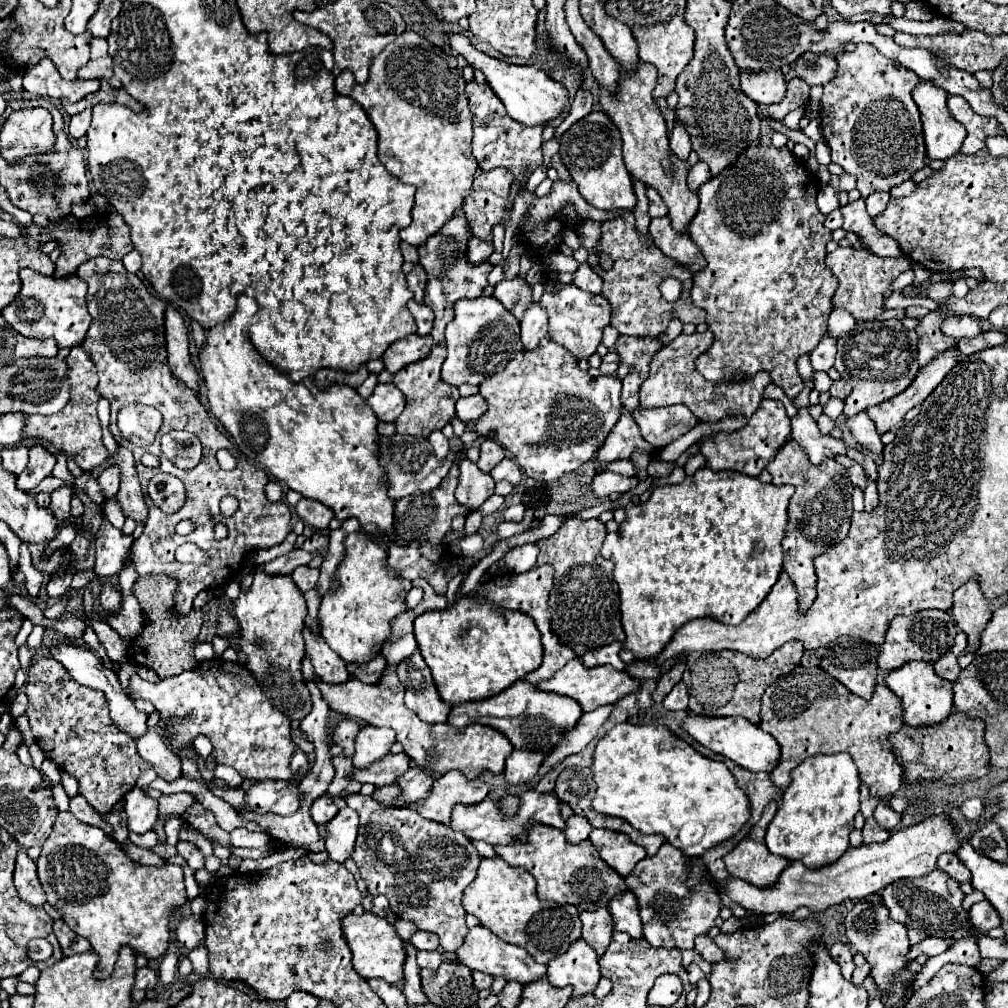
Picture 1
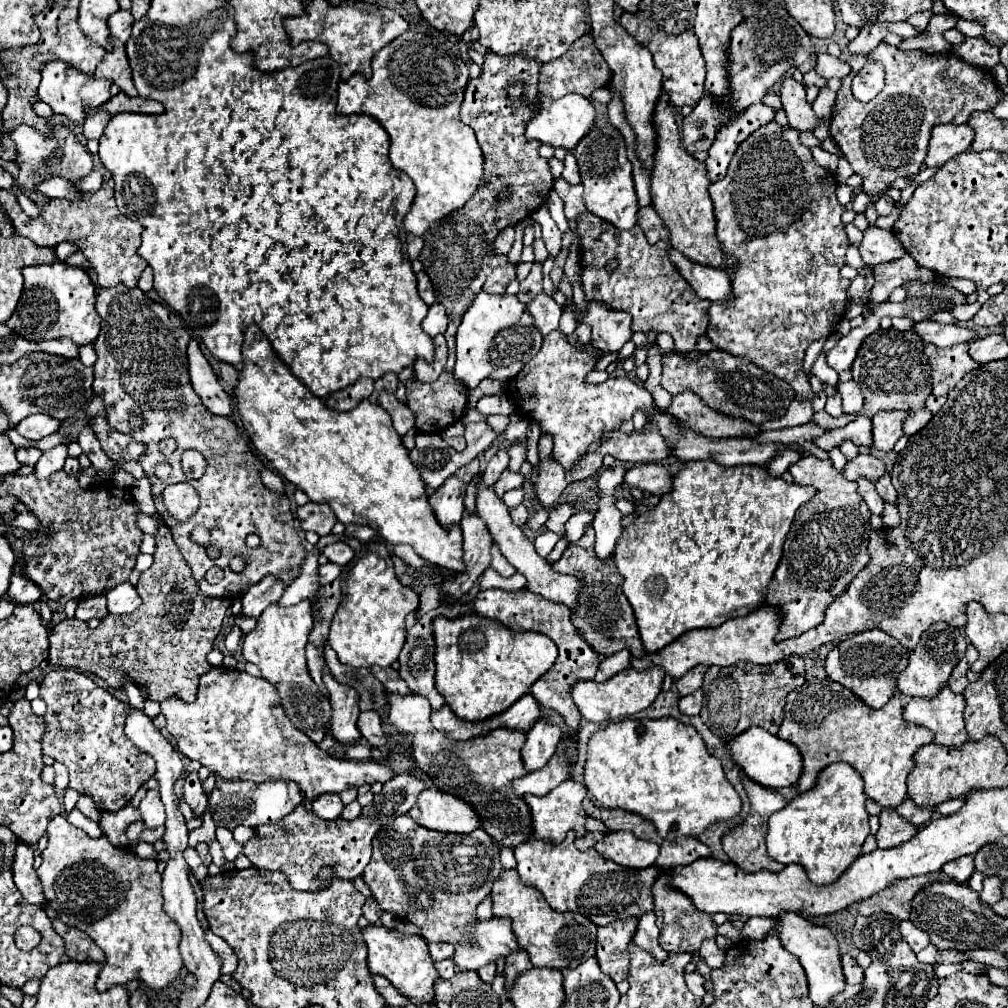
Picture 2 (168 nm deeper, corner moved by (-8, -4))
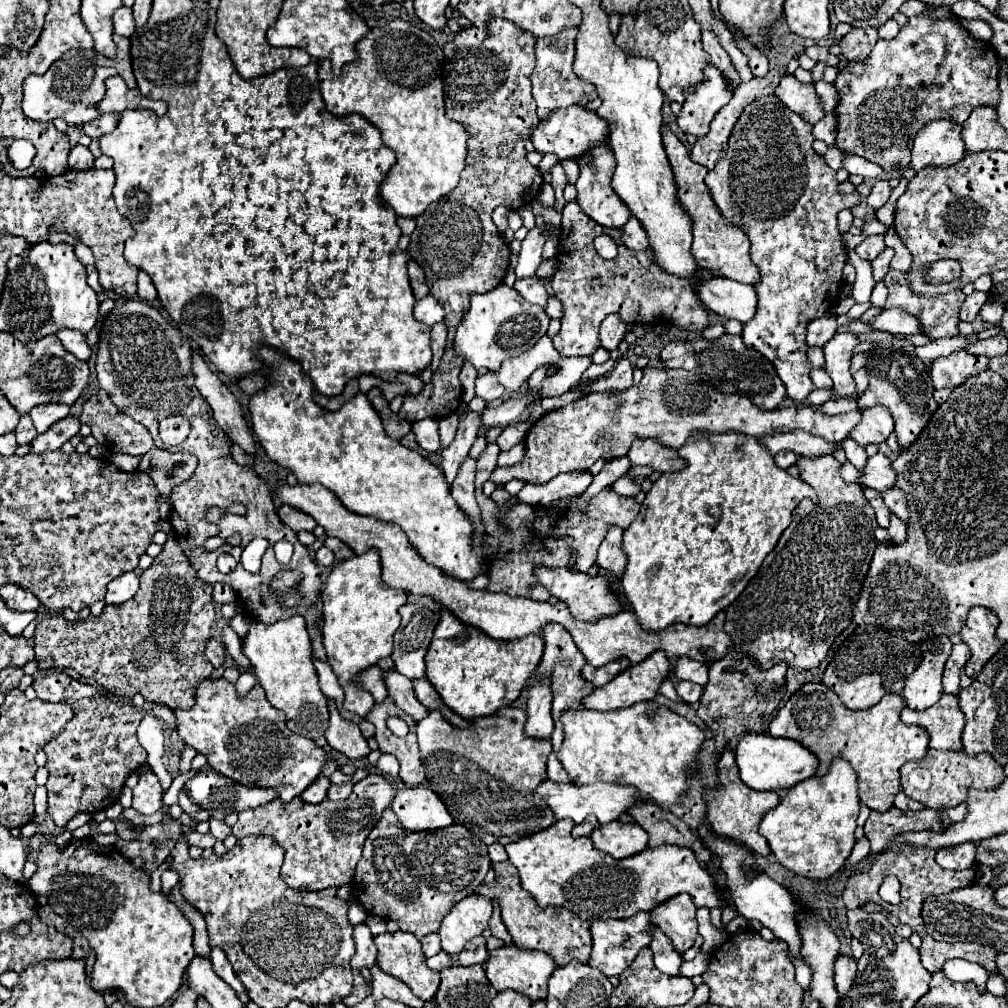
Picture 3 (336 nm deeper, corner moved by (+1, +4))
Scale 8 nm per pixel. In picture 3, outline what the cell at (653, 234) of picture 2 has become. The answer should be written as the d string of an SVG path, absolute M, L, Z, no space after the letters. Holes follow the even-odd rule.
M631 216L629 222L623 226L623 242L627 248L633 250L647 250L649 240L643 224L637 220L637 216Z

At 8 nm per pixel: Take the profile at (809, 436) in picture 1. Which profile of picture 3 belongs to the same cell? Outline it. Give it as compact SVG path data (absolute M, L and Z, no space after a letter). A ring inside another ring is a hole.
M881 452L871 456L865 462L865 468L861 468L859 482L863 486L875 488L877 492L895 486L895 472L891 470L891 460L885 454L881 454Z

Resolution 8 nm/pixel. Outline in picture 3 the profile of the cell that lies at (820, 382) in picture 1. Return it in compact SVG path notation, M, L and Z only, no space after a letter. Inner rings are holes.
M821 316L815 318L809 326L807 326L807 346L809 348L821 348L827 340L833 338L833 334L837 332L837 324L835 324L835 316Z

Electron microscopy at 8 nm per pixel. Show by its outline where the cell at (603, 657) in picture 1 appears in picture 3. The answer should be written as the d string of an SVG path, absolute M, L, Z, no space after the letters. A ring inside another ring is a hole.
M625 658L611 660L609 664L605 664L605 666L601 666L601 668L593 668L593 666L585 664L585 668L583 668L583 678L587 678L589 682L593 682L595 686L603 686L603 684L607 684L613 676L617 676L619 672L623 672L623 670L629 668L629 666L631 666L631 664L629 664L629 660L625 660Z

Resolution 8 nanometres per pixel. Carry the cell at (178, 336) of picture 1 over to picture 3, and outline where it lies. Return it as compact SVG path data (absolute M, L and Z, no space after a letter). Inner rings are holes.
M193 352L191 356L191 372L195 376L197 390L201 390L201 396L211 406L213 418L219 428L229 434L229 438L239 444L245 452L255 454L255 440L243 418L239 402L229 392L229 388L209 370L207 362L197 352Z

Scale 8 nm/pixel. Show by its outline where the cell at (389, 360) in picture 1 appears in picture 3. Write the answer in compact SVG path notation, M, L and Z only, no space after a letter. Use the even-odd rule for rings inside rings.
M443 322L435 324L431 328L431 350L433 350L433 360L431 360L431 370L435 372L439 362L441 362L441 356L443 356L443 348L445 348L445 340L447 340L447 328Z

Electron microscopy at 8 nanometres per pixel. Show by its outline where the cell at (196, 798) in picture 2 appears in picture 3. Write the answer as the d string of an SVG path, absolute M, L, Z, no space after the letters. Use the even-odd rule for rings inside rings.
M185 788L179 792L179 806L183 808L183 812L187 812L187 814L189 814L193 820L197 820L197 822L209 820L209 812L205 812L201 806L197 806L195 802L191 802L189 796L187 796L187 792L185 792Z

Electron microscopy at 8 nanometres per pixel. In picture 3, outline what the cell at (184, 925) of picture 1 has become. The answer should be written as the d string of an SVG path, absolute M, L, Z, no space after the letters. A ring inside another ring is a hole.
M211 948L211 962L213 962L213 970L217 972L217 976L221 976L235 992L237 992L237 996L239 996L239 1000L243 1000L243 1002L247 1002L249 1000L249 996L247 996L247 992L245 992L245 988L243 988L243 984L235 978L235 974L233 974L233 968L231 968L231 964L229 964L229 960L227 960L227 956L225 956L225 952L221 950L221 948Z

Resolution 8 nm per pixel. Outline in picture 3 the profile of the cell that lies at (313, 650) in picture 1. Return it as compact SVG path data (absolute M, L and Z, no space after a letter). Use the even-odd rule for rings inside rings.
M327 698L327 706L329 706L329 728L325 732L327 744L349 756L349 758L363 758L369 754L369 746L367 740L363 738L359 726L351 720L345 720L335 704L333 698Z

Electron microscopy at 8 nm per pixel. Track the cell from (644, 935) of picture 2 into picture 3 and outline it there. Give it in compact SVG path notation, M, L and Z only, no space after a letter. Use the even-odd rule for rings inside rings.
M649 930L649 934L653 934L653 940L649 944L649 948L653 950L655 954L655 966L665 972L665 974L671 974L671 976L677 976L679 974L679 966L683 962L681 954L673 950L671 942L663 936L663 932L659 930Z

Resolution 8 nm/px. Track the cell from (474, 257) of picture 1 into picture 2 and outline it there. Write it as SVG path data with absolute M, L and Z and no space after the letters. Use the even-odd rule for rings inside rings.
M506 226L498 236L496 236L496 246L494 252L498 254L508 254L514 242L514 226Z

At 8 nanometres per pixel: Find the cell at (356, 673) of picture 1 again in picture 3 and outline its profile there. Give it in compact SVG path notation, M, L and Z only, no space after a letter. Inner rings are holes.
M383 670L383 680L387 686L387 694L405 714L413 716L413 720L421 720L427 714L421 702L417 702L417 696L413 692L413 682L409 678L397 674L395 670Z

